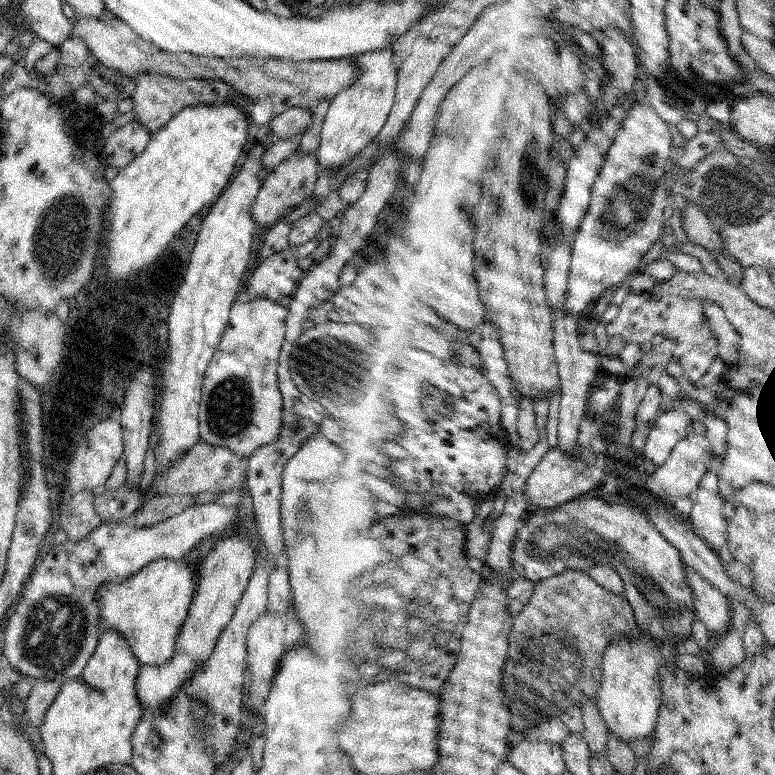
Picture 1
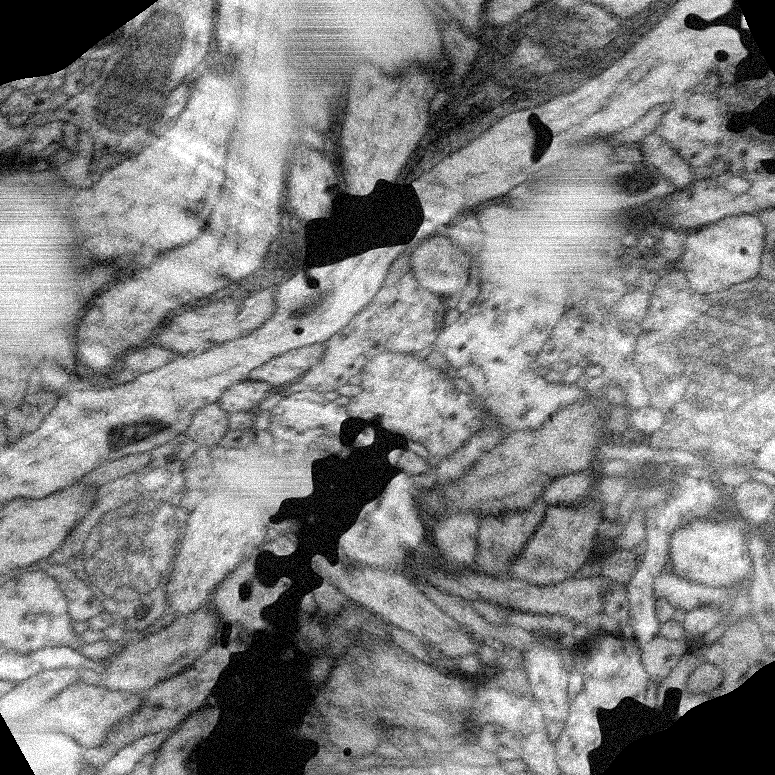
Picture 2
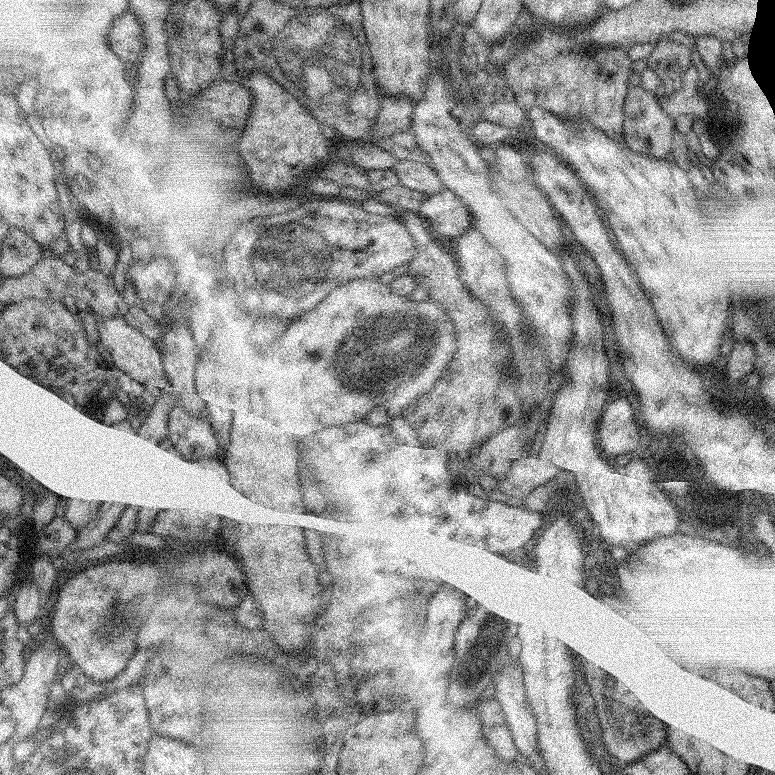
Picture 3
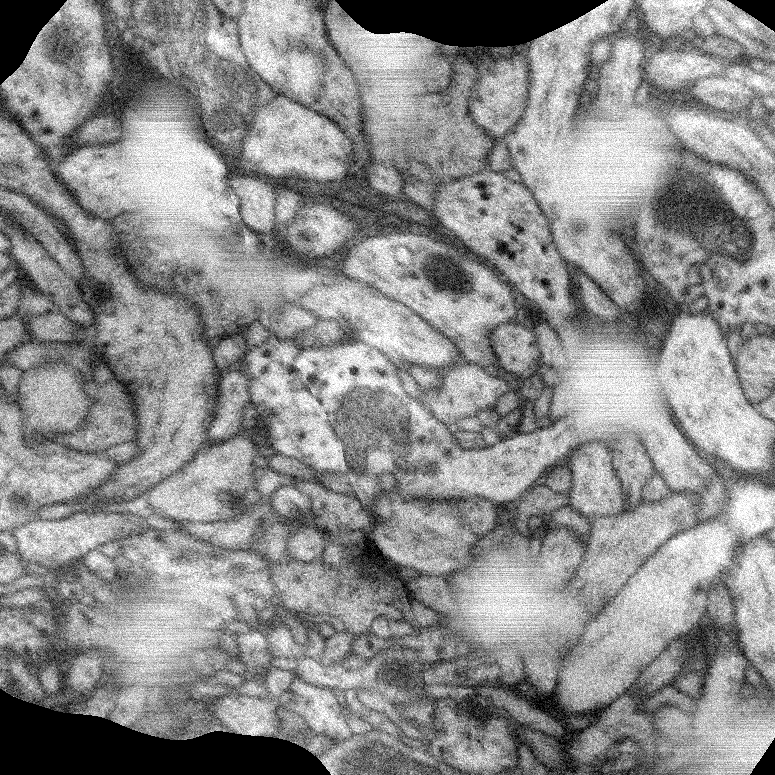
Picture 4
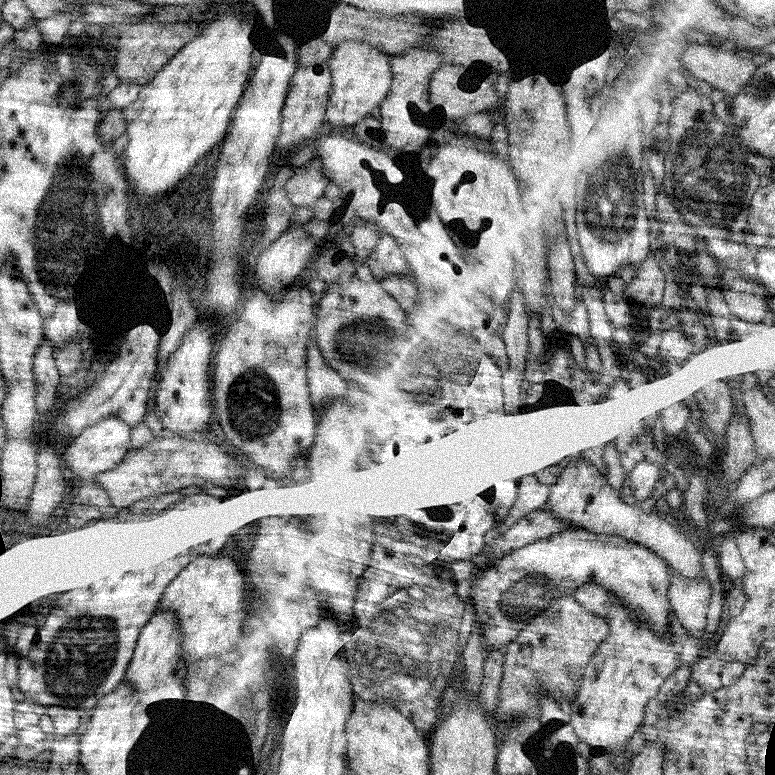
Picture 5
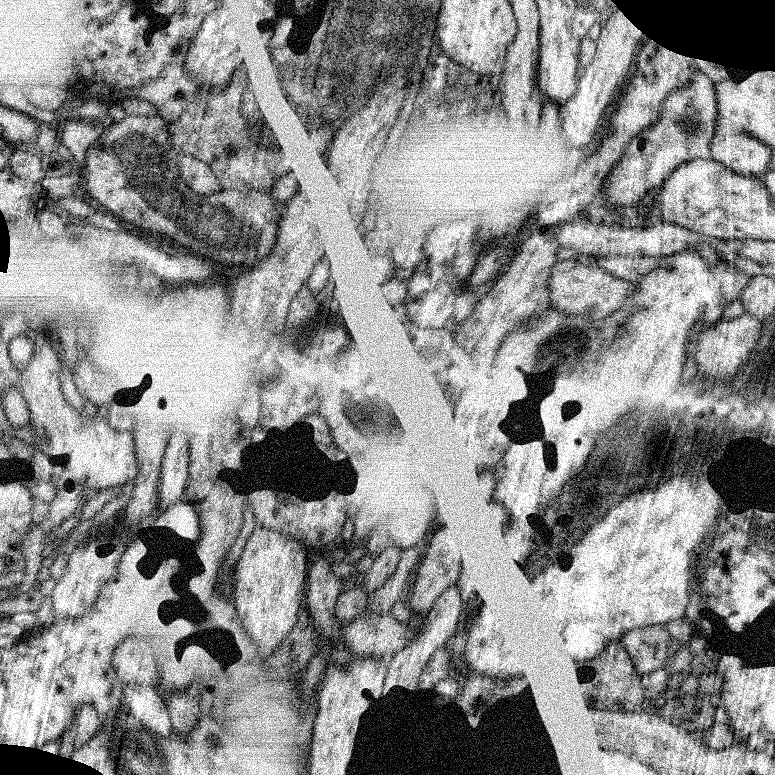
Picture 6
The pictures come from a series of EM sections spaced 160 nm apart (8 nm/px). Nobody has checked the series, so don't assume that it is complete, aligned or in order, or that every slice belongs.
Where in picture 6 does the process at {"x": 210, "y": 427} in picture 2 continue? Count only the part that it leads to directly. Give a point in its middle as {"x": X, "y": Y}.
{"x": 384, "y": 566}

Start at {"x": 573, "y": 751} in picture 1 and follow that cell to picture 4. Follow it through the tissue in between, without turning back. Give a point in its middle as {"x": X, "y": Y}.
{"x": 2, "y": 335}

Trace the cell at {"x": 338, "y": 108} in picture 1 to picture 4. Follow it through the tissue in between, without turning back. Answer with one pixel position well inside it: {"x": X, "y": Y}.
{"x": 595, "y": 492}

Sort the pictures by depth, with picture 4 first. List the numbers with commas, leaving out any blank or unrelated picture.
4, 5, 1, 6, 3, 2

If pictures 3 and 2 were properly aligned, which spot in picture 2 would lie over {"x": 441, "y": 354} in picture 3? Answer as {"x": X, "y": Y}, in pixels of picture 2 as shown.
{"x": 389, "y": 341}

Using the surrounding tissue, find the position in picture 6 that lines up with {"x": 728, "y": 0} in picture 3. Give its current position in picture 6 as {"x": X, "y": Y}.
{"x": 739, "y": 774}

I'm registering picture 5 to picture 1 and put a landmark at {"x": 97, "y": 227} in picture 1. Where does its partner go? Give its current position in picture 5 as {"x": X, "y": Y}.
{"x": 100, "y": 225}

